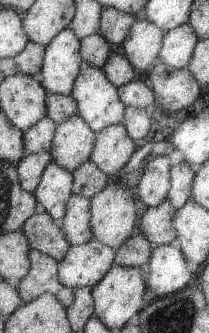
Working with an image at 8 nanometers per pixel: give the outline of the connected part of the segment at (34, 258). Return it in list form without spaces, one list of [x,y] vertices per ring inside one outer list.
[[[37,250],[31,251],[30,259],[31,271],[16,287],[19,297],[28,304],[43,294],[51,294],[64,308],[70,308],[75,303],[75,291],[59,279],[60,262]]]

